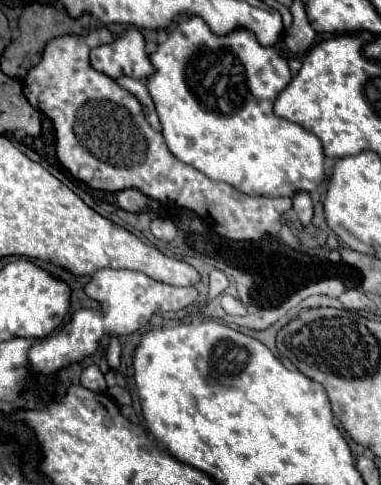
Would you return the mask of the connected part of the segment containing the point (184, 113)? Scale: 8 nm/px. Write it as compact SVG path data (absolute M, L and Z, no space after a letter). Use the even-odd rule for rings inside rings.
M185 17L167 41L151 55L151 63L157 71L147 79L147 89L155 101L165 143L177 159L193 165L209 179L229 183L247 195L295 197L299 191L315 191L325 179L321 141L303 127L279 119L273 113L273 103L279 91L283 91L293 79L287 61L273 47L259 45L251 31L237 29L219 37L209 31L201 17Z

